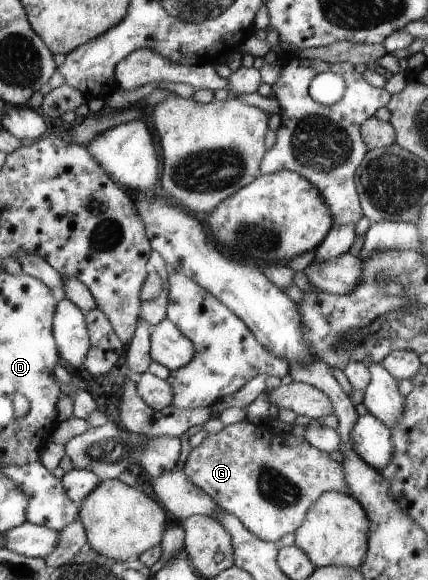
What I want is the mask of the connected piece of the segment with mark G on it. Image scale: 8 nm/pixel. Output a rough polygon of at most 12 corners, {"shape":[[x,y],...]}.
{"shape":[[247,419],[191,450],[187,479],[264,541],[322,495],[341,462]]}

